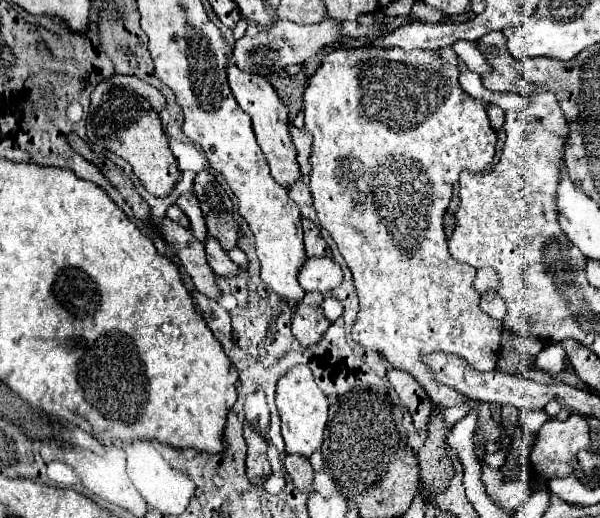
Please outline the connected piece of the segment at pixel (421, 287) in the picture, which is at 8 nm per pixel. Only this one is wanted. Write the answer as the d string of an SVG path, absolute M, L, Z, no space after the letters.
M370 45L332 49L308 81L308 89L304 93L304 113L306 113L304 129L310 131L314 137L312 157L310 157L310 163L312 163L310 191L314 197L314 209L318 213L320 227L330 233L330 237L338 245L338 251L342 253L348 269L352 271L354 287L356 287L358 299L360 299L360 313L358 313L358 319L352 327L352 339L356 343L384 355L392 363L394 369L408 371L426 389L426 393L436 409L448 409L448 407L462 405L470 399L466 395L460 395L460 391L452 391L452 387L442 387L440 383L436 383L436 379L432 379L432 371L428 371L428 363L424 363L424 355L430 355L436 351L460 355L476 371L494 371L498 355L500 355L500 335L504 331L504 325L502 325L502 321L492 319L488 313L482 311L482 307L480 307L482 295L474 289L476 269L454 261L452 255L448 253L448 239L444 233L444 211L452 199L454 183L458 181L458 175L462 173L462 169L480 171L492 163L496 133L488 123L488 115L486 115L488 103L472 99L470 95L464 95L464 91L460 91L460 81L458 81L460 67L456 67L456 63L460 63L460 57L456 55L456 51L448 45L448 47L440 49L440 55L436 55L436 51L400 51L400 47L370 47Z

